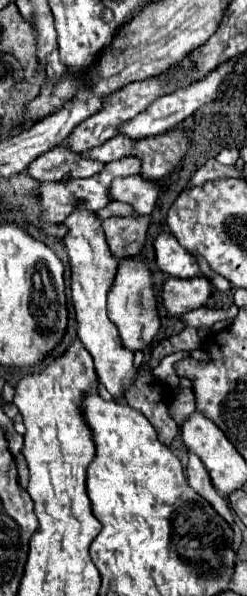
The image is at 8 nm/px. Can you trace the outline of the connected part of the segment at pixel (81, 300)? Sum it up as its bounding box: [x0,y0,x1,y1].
[61,211,137,399]

